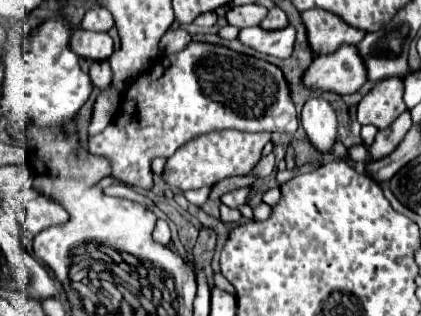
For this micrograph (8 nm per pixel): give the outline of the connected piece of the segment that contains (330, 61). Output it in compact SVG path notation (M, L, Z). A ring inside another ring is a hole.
M340 46L336 52L318 54L304 74L304 84L336 94L354 94L368 82L366 64L354 46Z

